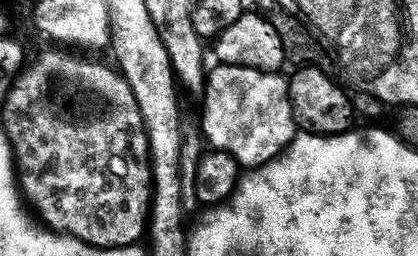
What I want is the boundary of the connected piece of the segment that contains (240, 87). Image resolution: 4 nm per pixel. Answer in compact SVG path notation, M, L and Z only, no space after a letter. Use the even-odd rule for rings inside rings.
M232 64L216 66L206 76L206 91L204 99L204 124L202 123L203 139L215 151L224 152L237 165L245 164L245 169L261 168L271 160L281 156L288 145L296 139L298 129L292 113L292 103L288 93L288 80L280 74L258 72L249 68L235 68Z

